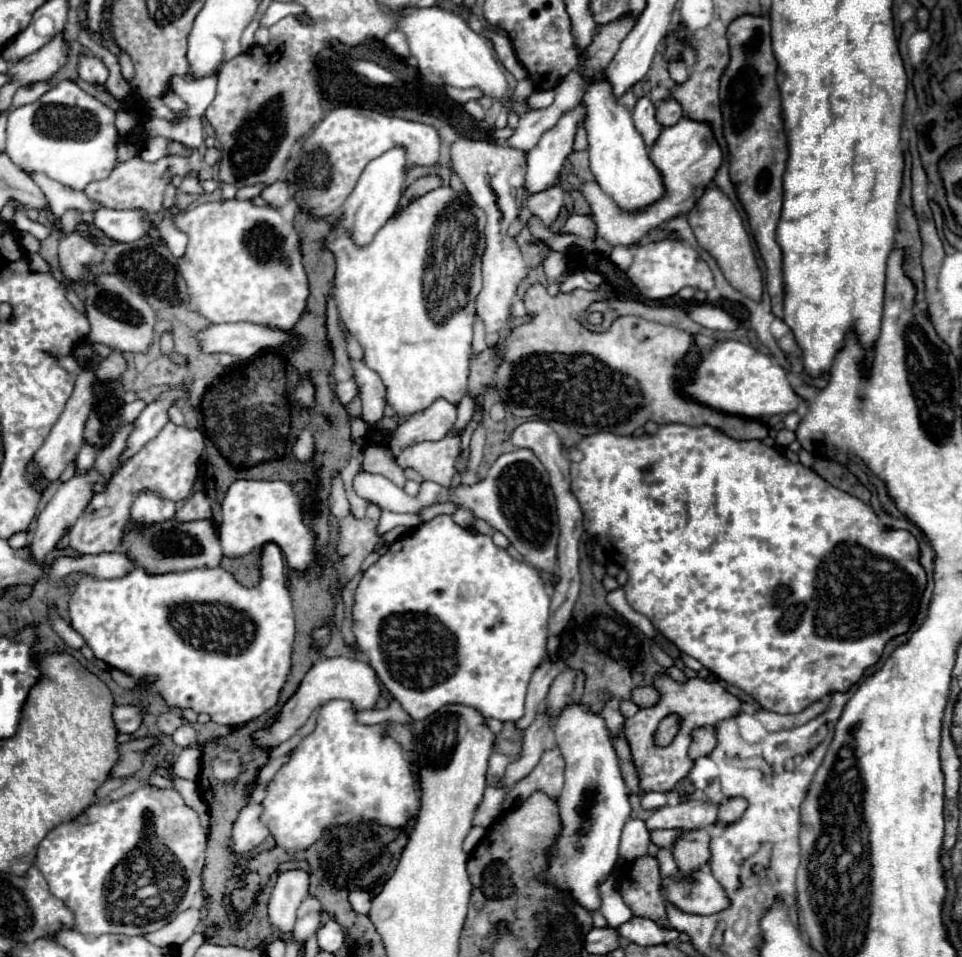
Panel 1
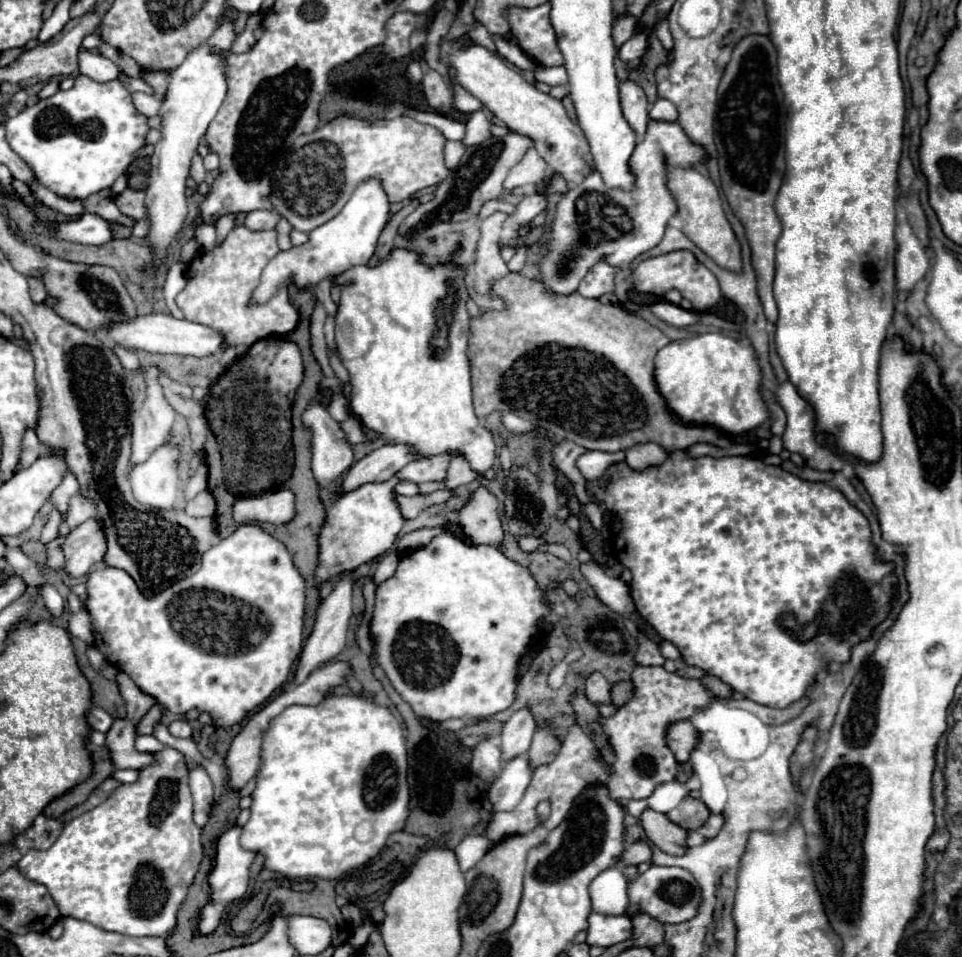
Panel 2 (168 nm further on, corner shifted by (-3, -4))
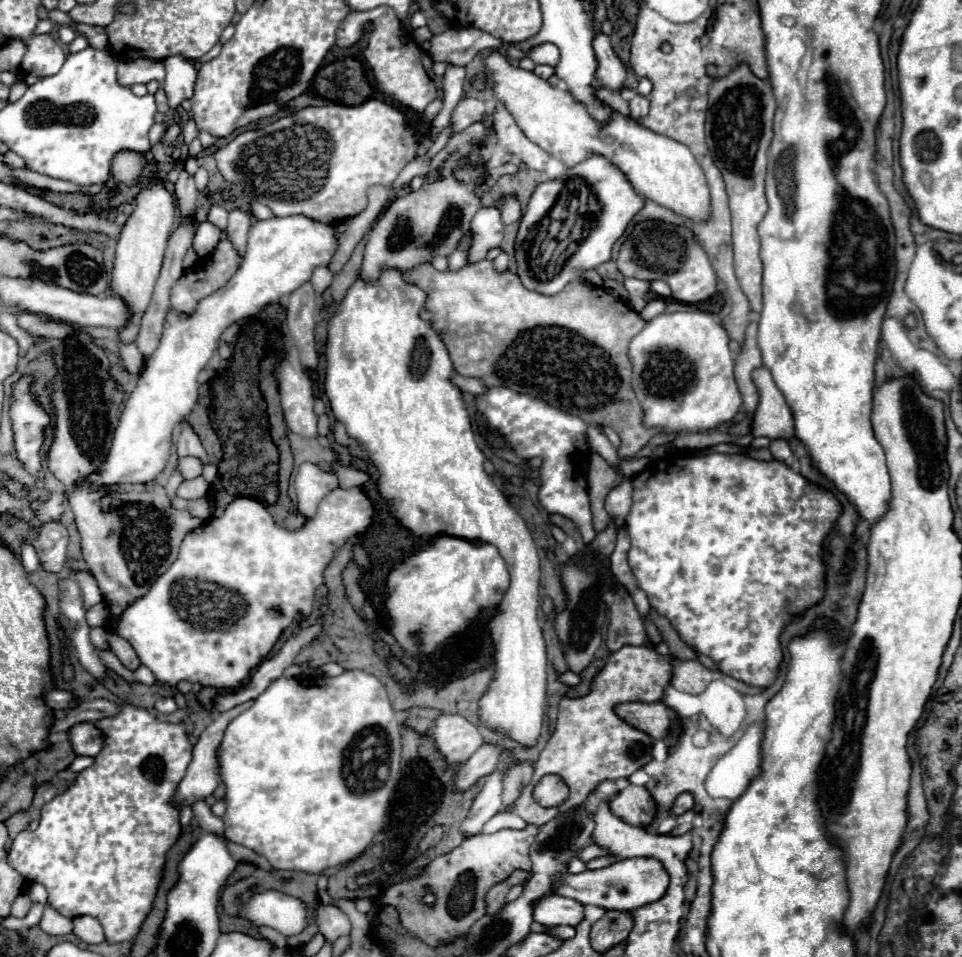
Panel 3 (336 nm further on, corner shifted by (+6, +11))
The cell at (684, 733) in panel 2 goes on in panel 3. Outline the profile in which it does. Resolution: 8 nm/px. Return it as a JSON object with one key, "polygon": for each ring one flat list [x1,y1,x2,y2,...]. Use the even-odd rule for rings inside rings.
{"polygon":[[625,702,617,704,613,712,627,722,629,726,649,734,651,738,663,738,669,730,669,716,667,716,667,706,663,702]]}

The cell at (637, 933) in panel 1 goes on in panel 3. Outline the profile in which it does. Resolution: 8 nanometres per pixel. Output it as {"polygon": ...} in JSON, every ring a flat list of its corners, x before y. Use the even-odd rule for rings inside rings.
{"polygon":[[543,896,537,900,537,908,533,908,533,920,543,926,559,926,559,924,579,924,583,920,585,906,577,900,563,896]]}

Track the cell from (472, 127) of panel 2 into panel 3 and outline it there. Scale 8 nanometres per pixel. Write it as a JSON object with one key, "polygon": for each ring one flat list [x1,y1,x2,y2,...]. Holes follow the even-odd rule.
{"polygon":[[447,126,447,128,443,130,443,134,439,136,439,140,436,140,435,144,430,147,426,154,421,157,416,157,413,162,409,162,409,164,399,172,399,176,397,176,397,180,391,184,391,188,403,188,403,186,407,186,407,184,411,182,411,178,415,178,415,176,425,176,425,174,427,174,427,168,431,166,433,156,441,151,445,147,445,144,447,144,449,132,451,132,451,128]]}

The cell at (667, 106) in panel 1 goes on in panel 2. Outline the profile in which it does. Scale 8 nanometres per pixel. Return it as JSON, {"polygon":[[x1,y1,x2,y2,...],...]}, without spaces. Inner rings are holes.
{"polygon":[[658,99,650,107,650,119,654,119,654,121,676,121,678,119,678,109,668,99]]}

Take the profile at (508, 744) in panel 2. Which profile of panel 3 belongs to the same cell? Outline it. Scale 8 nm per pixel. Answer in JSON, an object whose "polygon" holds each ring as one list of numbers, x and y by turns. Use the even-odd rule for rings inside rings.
{"polygon":[[483,744,453,776,455,790,469,790,481,776,487,776,495,770,501,748,493,744]]}

